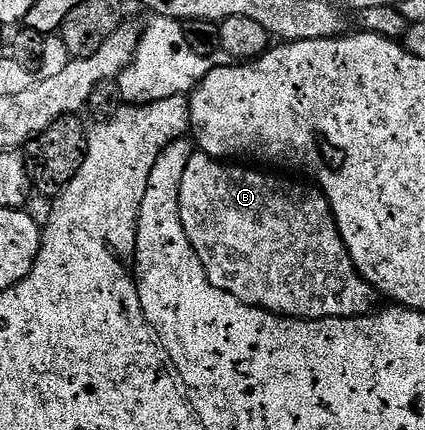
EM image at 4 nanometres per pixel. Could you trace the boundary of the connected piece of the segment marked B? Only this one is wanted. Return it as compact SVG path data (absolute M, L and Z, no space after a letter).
M197 150L187 162L187 170L183 172L180 194L181 221L199 262L209 275L209 281L215 286L219 286L219 290L229 292L235 298L239 298L244 304L265 308L279 316L293 316L296 320L322 320L332 316L351 320L354 316L370 315L376 309L373 307L376 306L377 300L379 301L379 293L357 271L357 266L337 229L337 219L333 216L333 208L329 205L329 199L326 198L320 187L314 186L312 183L310 183L311 185L296 184L295 181L288 180L285 176L272 176L269 172L256 172L253 168L240 168L237 164L240 163L226 162L224 159L208 156L205 152Z

